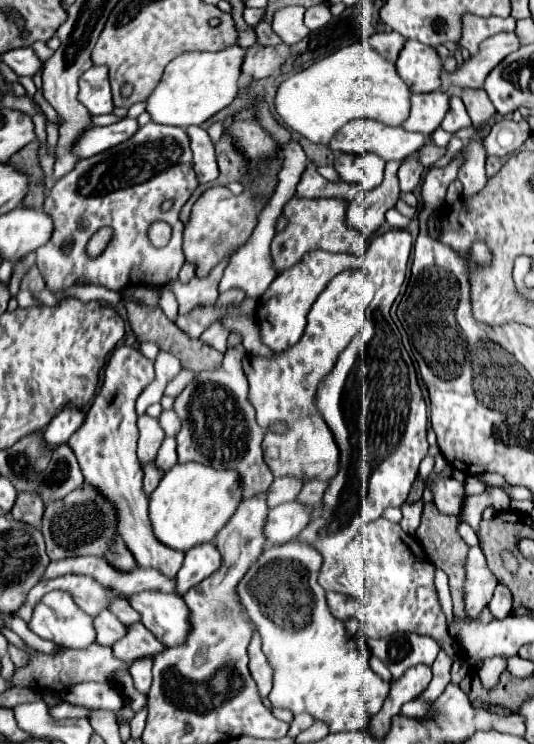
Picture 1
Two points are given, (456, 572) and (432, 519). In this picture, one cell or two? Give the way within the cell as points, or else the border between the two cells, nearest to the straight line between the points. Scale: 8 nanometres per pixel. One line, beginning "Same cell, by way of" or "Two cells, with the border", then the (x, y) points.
Same cell, by way of (455, 546)

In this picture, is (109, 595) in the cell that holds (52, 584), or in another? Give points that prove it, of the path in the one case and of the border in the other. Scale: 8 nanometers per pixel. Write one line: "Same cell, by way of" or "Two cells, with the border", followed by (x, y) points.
Same cell, by way of (79, 590)

